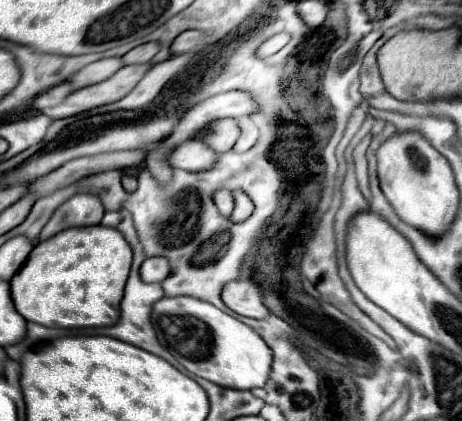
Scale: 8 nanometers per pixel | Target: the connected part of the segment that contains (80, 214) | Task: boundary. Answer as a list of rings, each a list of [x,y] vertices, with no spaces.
[[[73,195],[65,201],[53,217],[43,227],[39,241],[47,241],[49,237],[69,229],[69,227],[85,227],[85,225],[99,225],[103,219],[103,205],[95,195]]]

